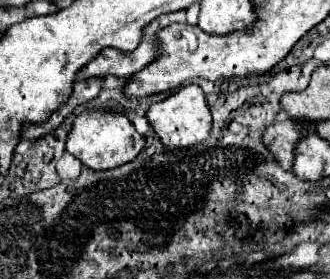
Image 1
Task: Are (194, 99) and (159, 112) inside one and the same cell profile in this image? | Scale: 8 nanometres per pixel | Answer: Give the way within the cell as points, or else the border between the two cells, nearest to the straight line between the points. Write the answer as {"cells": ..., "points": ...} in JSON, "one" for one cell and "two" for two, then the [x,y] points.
{"cells":"one","points":[[180,113]]}

